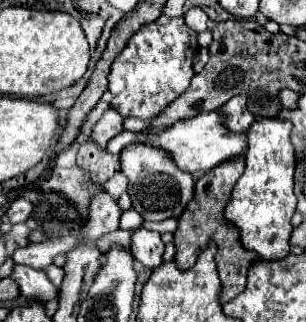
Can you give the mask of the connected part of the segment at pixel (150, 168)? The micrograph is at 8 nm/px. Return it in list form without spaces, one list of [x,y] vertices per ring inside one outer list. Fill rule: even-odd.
[[[131,143],[121,151],[121,171],[129,181],[129,197],[133,209],[141,213],[145,221],[163,221],[173,215],[181,215],[185,205],[193,199],[195,181],[189,171],[183,171],[175,165],[169,155],[159,147],[145,147],[143,143]],[[139,155],[143,155],[139,159]]]

